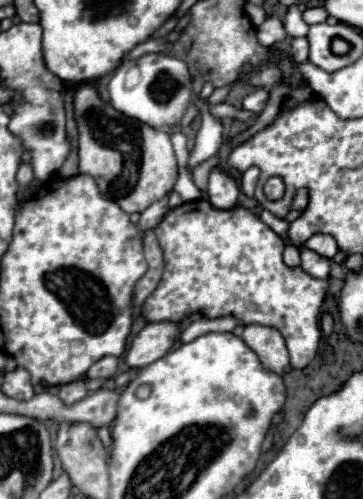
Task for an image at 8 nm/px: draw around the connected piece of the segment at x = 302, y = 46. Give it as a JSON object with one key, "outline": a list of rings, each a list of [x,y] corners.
{"outline":[[[293,38],[293,42],[291,42],[291,58],[299,64],[299,62],[307,60],[307,54],[309,54],[307,38]]]}

